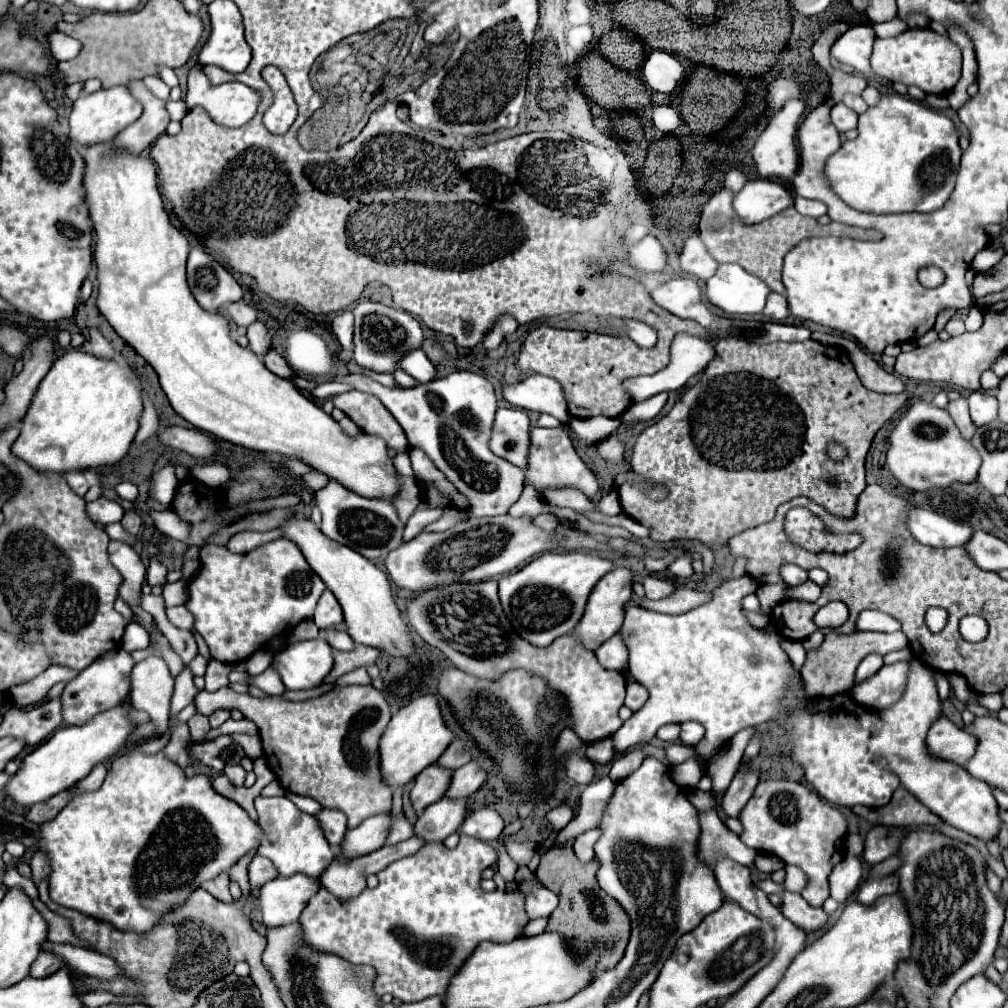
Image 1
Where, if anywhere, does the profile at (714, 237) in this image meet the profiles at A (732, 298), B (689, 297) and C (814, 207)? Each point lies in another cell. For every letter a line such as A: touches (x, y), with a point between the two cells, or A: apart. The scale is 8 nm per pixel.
A: touches (748, 272)
B: apart
C: touches (806, 215)

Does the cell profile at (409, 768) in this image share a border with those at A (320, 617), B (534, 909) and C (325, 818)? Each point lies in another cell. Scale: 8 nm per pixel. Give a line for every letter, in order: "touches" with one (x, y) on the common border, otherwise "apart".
A: apart
B: apart
C: apart

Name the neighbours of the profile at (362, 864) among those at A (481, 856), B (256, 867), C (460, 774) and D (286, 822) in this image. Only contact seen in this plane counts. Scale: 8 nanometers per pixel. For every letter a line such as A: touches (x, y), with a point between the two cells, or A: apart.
A: touches (337, 898)
B: apart
C: apart
D: touches (325, 869)

